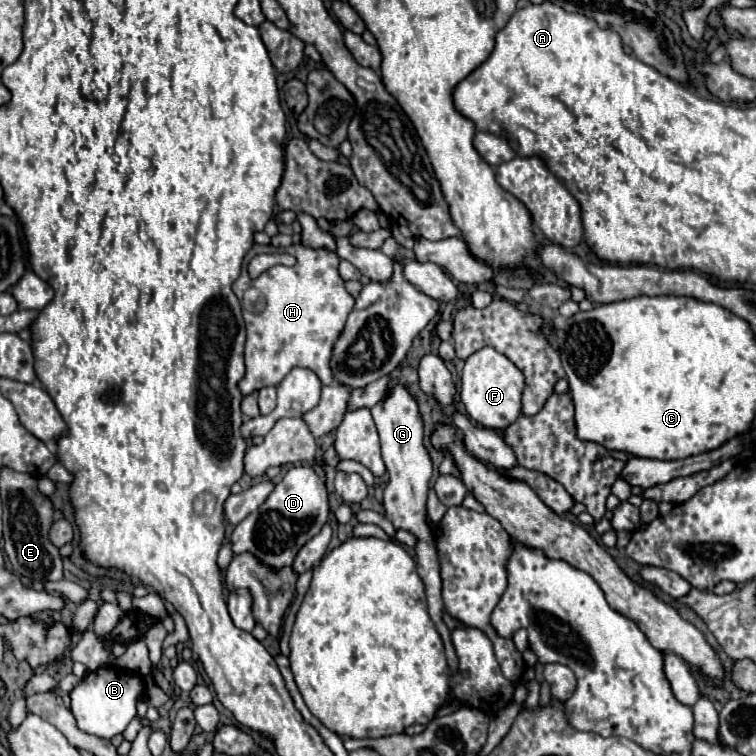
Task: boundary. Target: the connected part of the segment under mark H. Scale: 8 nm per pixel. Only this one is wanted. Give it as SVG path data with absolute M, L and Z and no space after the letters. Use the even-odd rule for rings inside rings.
M253 245L253 249L243 259L241 277L233 283L233 291L241 301L241 309L247 323L247 345L245 345L245 365L247 375L239 383L243 395L253 393L253 389L261 389L267 385L279 385L281 379L293 369L293 367L307 367L311 369L323 385L331 385L331 347L335 345L335 339L339 337L339 331L343 331L343 323L347 321L347 315L351 313L355 299L347 293L345 281L337 273L339 257L327 249L311 249L305 245L291 245L287 249L277 249L273 245ZM259 253L289 253L297 259L293 267L285 265L273 265L265 273L261 273L257 279L251 279L247 273L249 261Z

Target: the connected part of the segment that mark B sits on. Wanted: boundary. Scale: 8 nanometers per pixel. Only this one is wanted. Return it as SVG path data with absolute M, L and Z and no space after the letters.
M101 667L91 671L73 691L71 691L71 713L77 721L77 727L83 733L111 739L125 731L129 721L137 715L137 701L143 697L145 685L139 675L119 669L119 667Z

